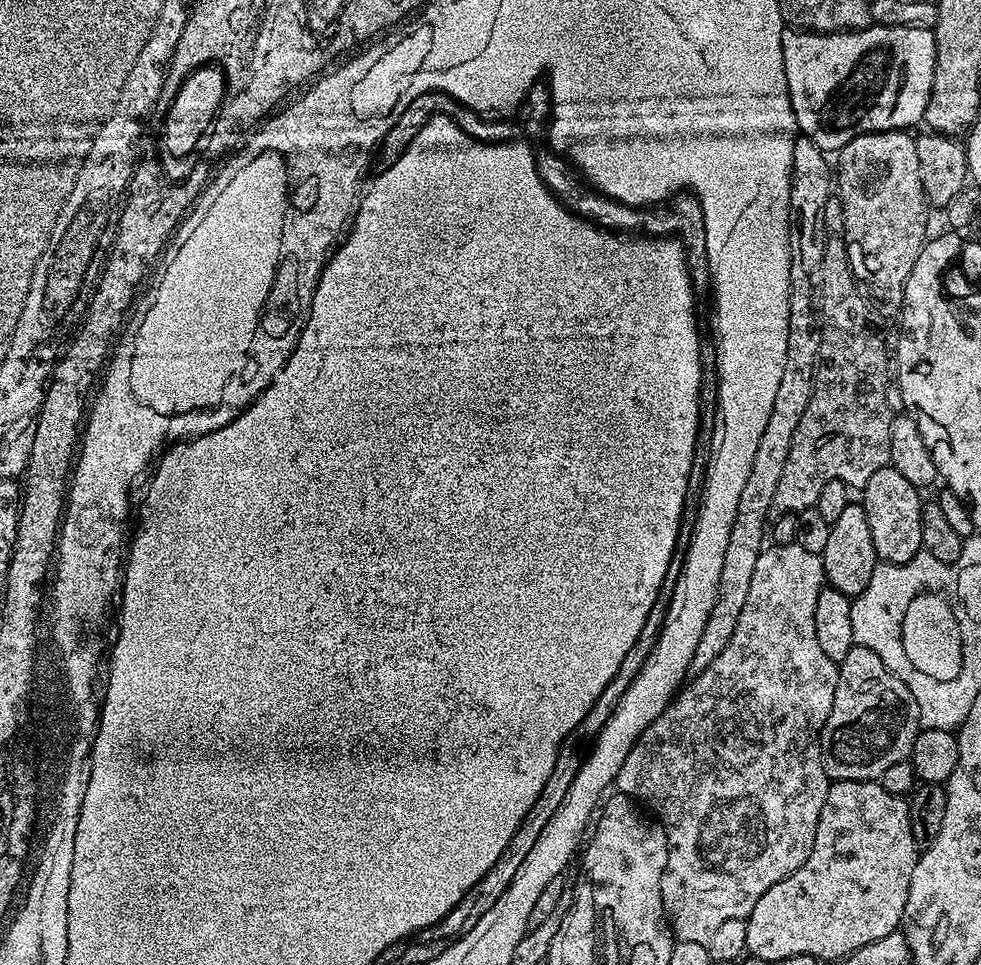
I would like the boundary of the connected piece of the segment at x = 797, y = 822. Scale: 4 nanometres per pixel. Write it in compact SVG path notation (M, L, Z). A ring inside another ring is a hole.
M796 543L765 547L754 565L754 574L750 577L750 594L746 598L746 606L742 606L738 626L734 626L734 638L730 638L726 650L722 650L722 654L718 654L718 658L710 662L706 671L692 676L681 687L661 716L653 716L650 726L646 726L646 730L634 742L630 754L626 754L622 770L618 770L615 791L635 797L655 817L668 839L668 868L662 874L660 885L664 915L676 940L708 945L718 926L724 925L730 918L747 920L754 910L754 902L758 902L758 898L762 898L762 894L766 894L770 886L782 882L794 870L798 870L798 866L806 862L814 846L822 802L826 802L830 783L824 772L824 759L820 756L820 732L834 706L834 690L838 686L840 673L839 667L830 662L826 654L822 654L818 647L818 637L814 635L814 610L818 606L818 594L825 586L824 561L818 554L802 550L802 546Z

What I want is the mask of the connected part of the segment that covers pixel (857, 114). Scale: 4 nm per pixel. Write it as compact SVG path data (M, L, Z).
M872 24L861 27L859 32L810 32L791 26L782 34L782 62L786 66L786 86L790 94L792 109L796 115L796 127L803 135L811 138L826 154L839 153L850 141L871 132L894 132L911 129L911 124L920 124L924 111L930 102L934 86L934 66L936 65L936 34L931 28L911 28L910 26L882 26Z

